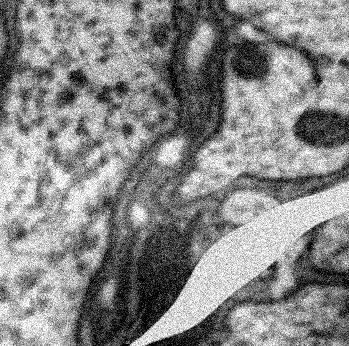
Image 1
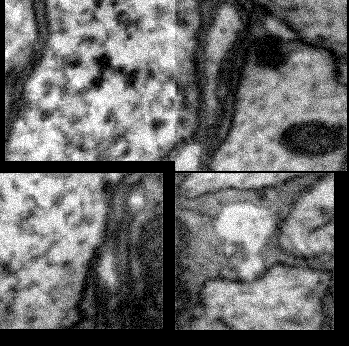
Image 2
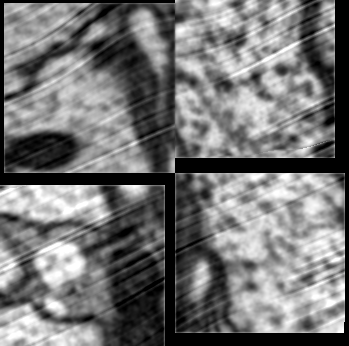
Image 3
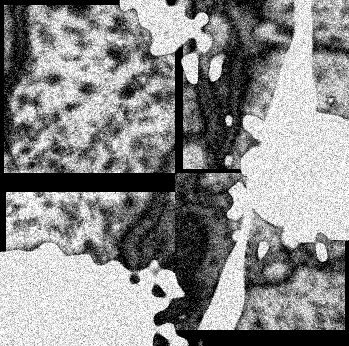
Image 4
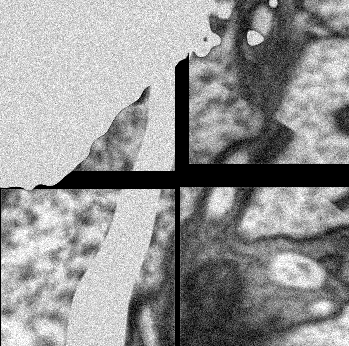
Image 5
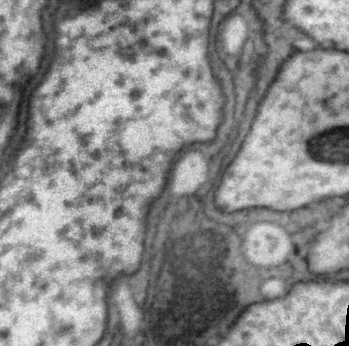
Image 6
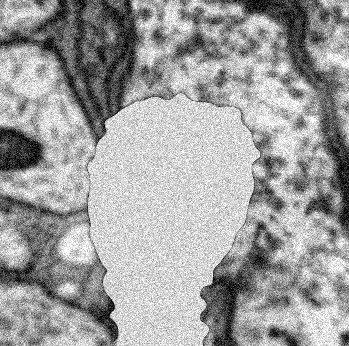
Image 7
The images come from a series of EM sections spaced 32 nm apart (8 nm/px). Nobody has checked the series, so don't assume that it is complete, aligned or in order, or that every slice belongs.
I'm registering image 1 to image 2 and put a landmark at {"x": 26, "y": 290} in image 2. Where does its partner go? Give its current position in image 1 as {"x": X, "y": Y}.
{"x": 29, "y": 316}

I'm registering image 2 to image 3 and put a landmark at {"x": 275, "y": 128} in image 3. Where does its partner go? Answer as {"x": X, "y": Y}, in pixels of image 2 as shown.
{"x": 82, "y": 125}

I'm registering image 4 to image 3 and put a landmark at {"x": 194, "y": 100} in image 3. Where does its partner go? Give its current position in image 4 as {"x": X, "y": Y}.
{"x": 152, "y": 112}

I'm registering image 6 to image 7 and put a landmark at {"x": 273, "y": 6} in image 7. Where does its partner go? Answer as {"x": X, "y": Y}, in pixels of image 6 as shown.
{"x": 73, "y": 6}

